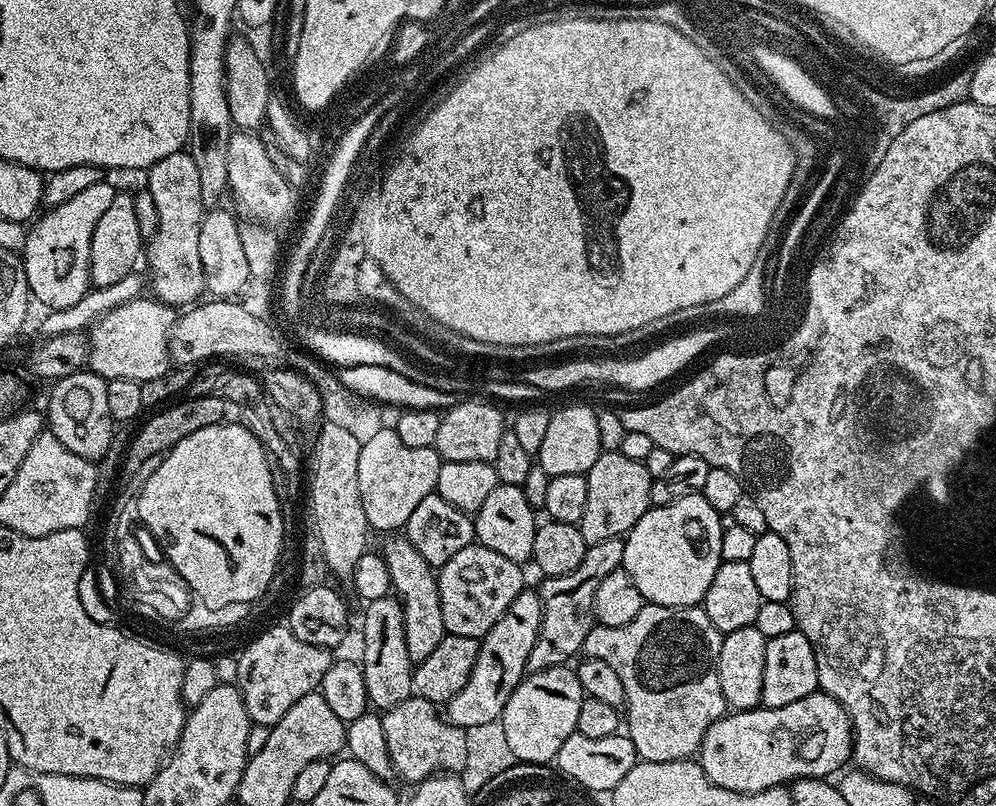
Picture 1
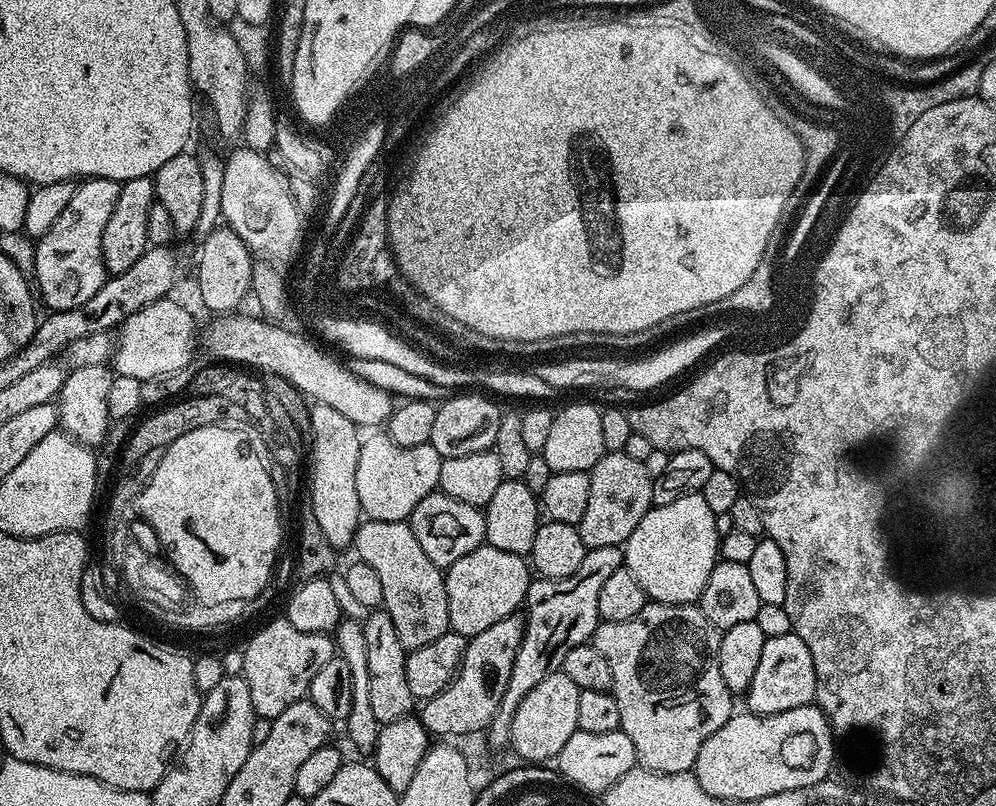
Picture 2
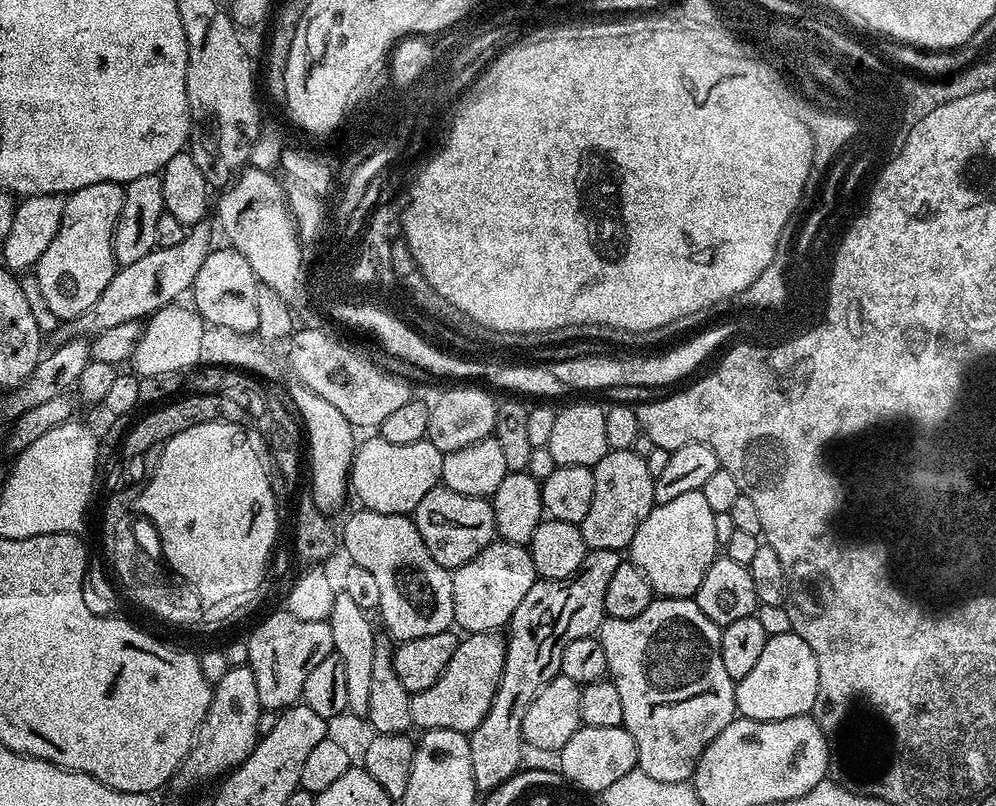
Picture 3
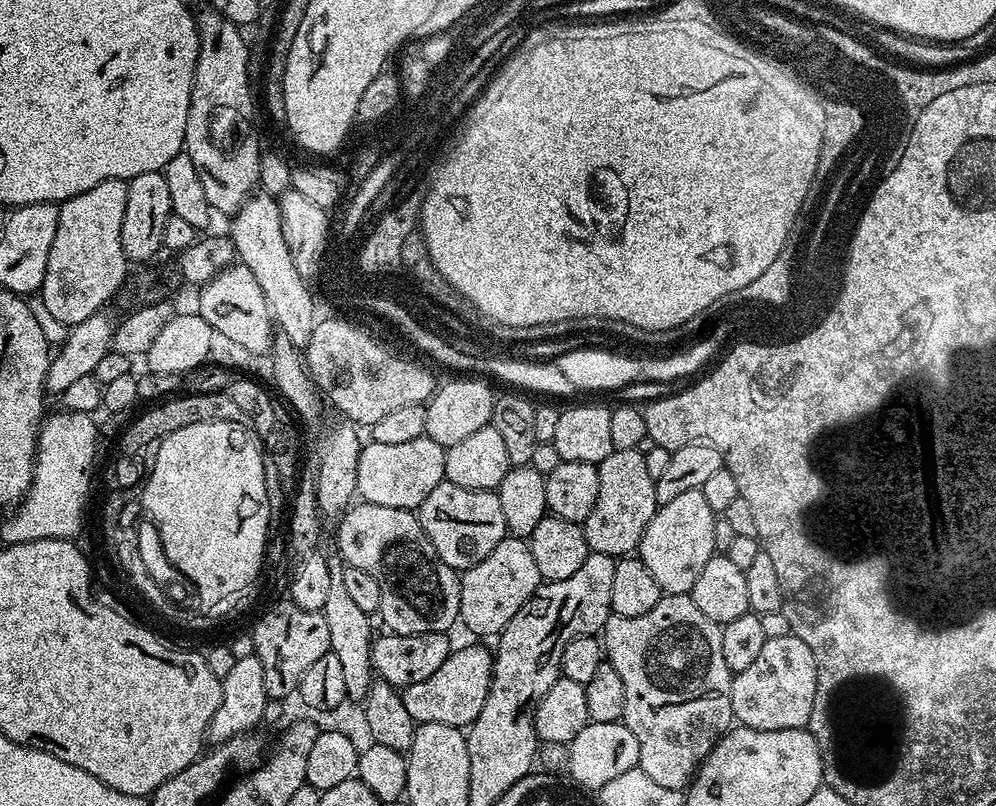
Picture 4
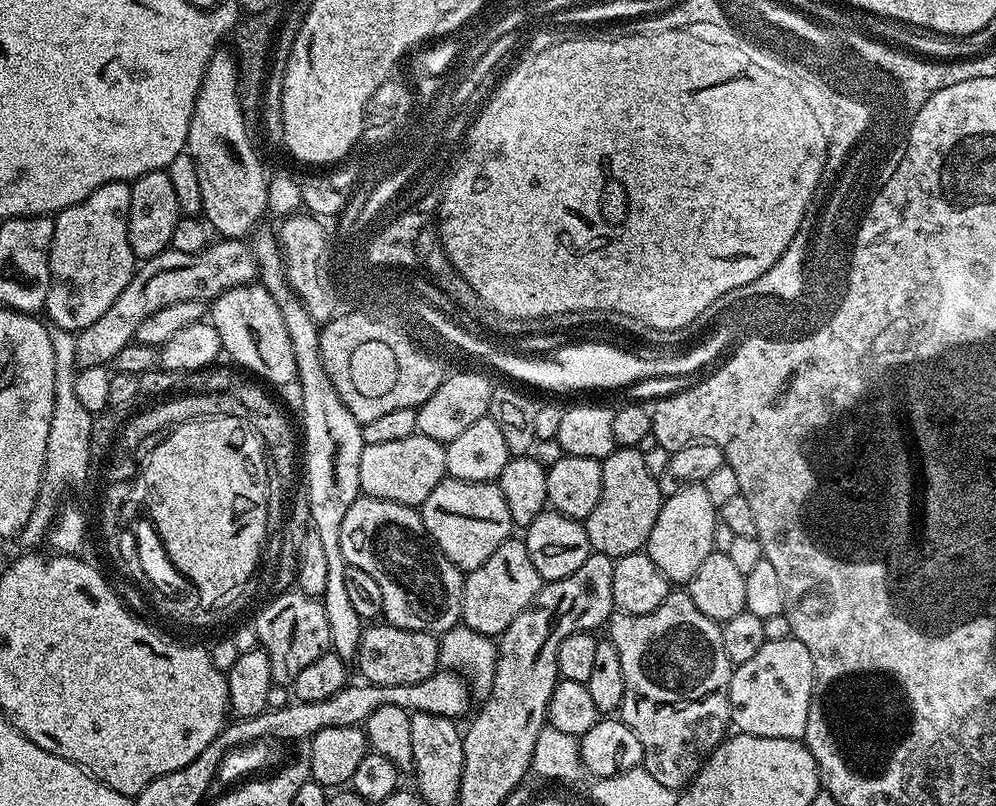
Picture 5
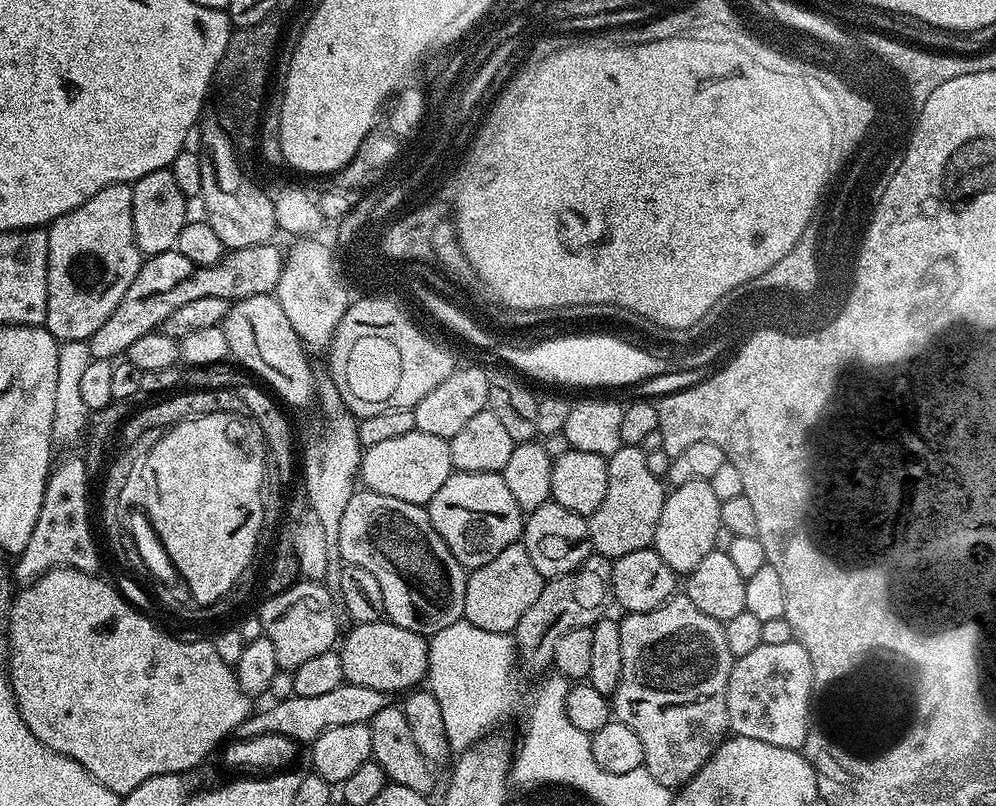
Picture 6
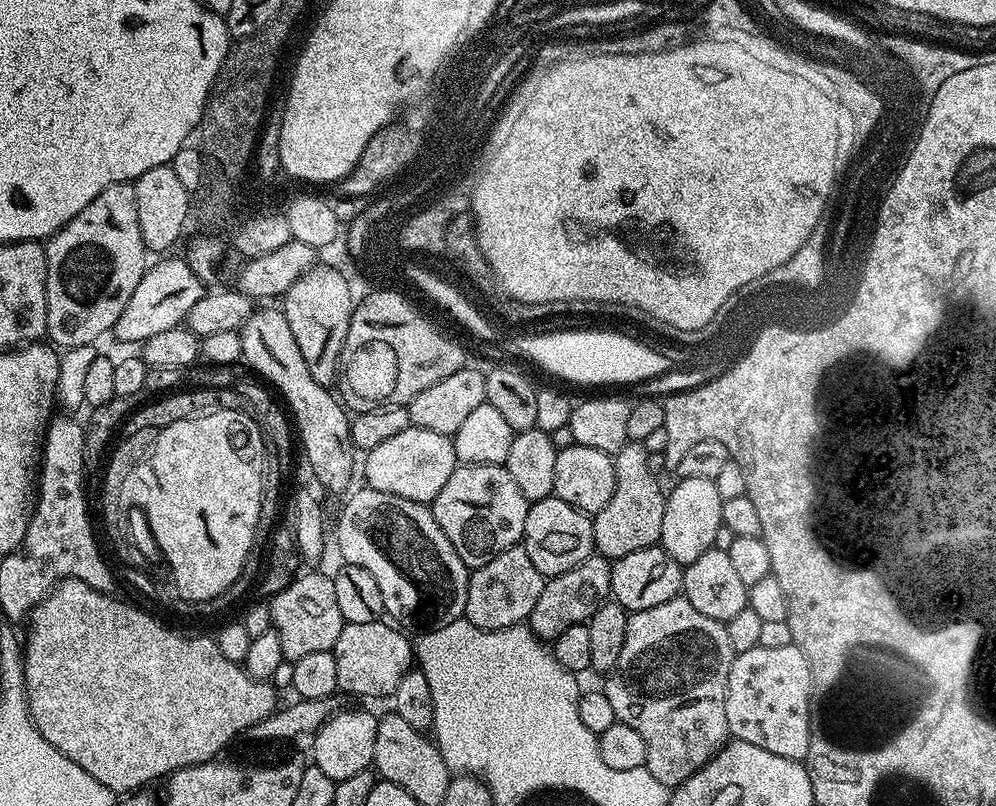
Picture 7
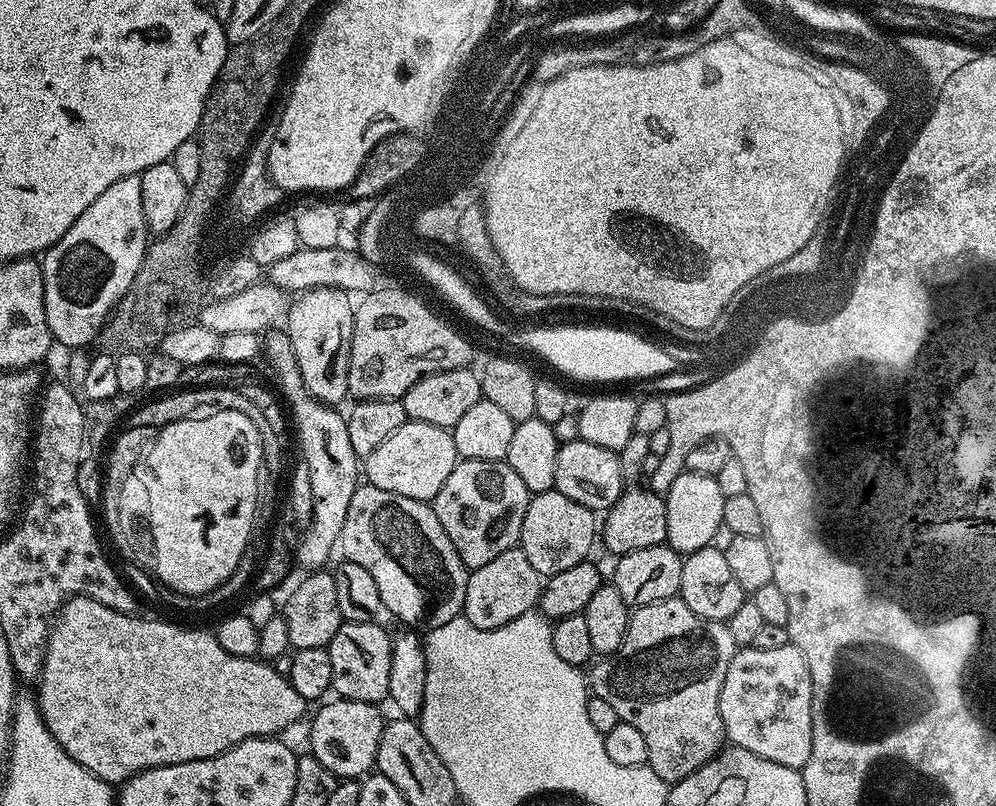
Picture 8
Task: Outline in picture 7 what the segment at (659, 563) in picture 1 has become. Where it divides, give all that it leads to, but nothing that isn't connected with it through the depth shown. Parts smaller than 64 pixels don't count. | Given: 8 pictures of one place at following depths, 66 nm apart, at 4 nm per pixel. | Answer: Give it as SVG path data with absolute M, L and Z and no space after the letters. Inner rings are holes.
M706 478L677 479L666 496L666 514L662 518L659 547L664 548L681 566L694 562L698 554L712 547L714 534L722 524L723 498L718 496L714 480Z

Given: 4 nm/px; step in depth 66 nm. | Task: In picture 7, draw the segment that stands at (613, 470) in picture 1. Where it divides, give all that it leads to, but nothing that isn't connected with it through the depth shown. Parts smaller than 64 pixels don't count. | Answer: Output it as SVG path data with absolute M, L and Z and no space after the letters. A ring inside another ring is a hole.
M629 442L612 456L614 494L610 494L610 502L592 516L595 551L609 562L634 554L634 550L657 547L660 543L662 518L666 514L666 492L660 489L658 476L649 469L647 454L640 442Z

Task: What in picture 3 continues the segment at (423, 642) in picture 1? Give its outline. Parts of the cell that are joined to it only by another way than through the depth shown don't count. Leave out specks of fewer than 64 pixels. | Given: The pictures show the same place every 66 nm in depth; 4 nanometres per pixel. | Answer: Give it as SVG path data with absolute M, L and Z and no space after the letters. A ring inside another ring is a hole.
M359 510L344 524L342 530L342 548L348 551L348 560L362 566L374 574L374 582L378 585L378 615L384 619L384 628L393 641L403 642L414 638L427 638L430 634L442 634L449 631L454 624L454 582L449 569L438 566L426 550L426 542L422 542L422 534L418 534L418 526L411 515L378 514L367 510Z

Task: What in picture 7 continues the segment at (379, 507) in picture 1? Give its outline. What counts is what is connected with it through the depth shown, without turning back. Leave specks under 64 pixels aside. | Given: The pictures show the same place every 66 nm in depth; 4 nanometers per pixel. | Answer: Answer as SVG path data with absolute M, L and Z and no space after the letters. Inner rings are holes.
M409 426L394 438L386 438L363 457L367 487L382 490L382 494L394 494L410 502L431 505L432 500L446 486L450 474L458 467L456 451L451 436L434 434L434 430L422 430Z

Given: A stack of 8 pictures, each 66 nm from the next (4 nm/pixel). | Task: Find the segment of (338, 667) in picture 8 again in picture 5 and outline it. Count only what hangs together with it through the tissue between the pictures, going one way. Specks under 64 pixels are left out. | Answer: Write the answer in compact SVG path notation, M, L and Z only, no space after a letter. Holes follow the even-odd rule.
M376 622L371 626L365 627L360 639L360 645L356 651L354 664L355 667L360 667L360 672L364 675L361 677L369 684L377 684L382 687L410 686L430 678L438 671L440 668L440 641L430 632L402 630L387 622Z

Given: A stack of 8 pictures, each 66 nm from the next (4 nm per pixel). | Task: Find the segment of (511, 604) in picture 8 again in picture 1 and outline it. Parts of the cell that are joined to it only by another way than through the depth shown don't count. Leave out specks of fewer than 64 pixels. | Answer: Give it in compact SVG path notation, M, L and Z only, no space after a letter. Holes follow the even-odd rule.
M475 542L458 550L458 554L450 558L450 562L441 566L436 578L445 633L449 636L465 636L475 640L483 638L502 618L502 614L506 614L506 606L510 606L510 602L514 602L514 598L518 598L518 594L525 591L524 571L521 565L510 562L510 558L502 558L502 554L497 554L495 550Z

